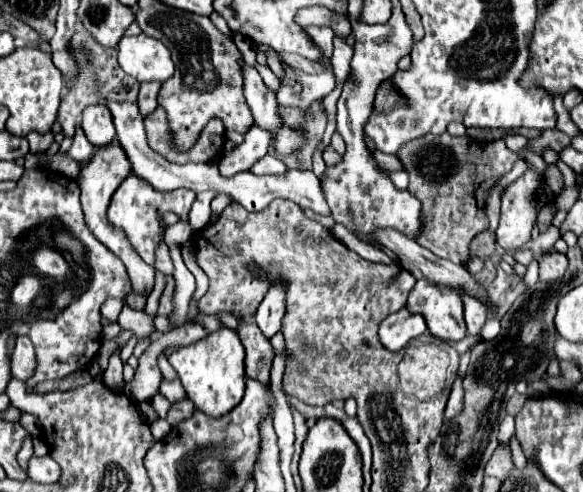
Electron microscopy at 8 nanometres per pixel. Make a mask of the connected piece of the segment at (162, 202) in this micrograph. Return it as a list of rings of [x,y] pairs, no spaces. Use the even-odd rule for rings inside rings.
[[[135,174],[127,176],[121,186],[117,188],[117,192],[113,194],[111,198],[111,204],[109,204],[109,222],[117,228],[121,228],[129,242],[133,244],[133,248],[139,252],[139,256],[147,262],[147,264],[153,264],[155,262],[155,246],[159,244],[161,240],[161,226],[159,226],[159,216],[157,212],[175,212],[177,216],[181,216],[181,220],[187,220],[189,218],[189,210],[191,210],[191,204],[195,200],[197,194],[193,194],[193,190],[173,190],[173,192],[155,192],[145,180],[137,178]]]

